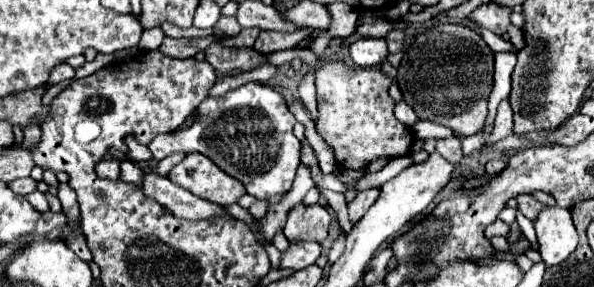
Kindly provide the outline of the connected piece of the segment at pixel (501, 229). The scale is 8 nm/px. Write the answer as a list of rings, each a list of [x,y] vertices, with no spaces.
[[[493,221],[489,227],[485,227],[485,237],[493,237],[493,235],[503,235],[503,237],[507,237],[507,233],[509,233],[509,225],[507,223],[503,223],[503,221]]]

